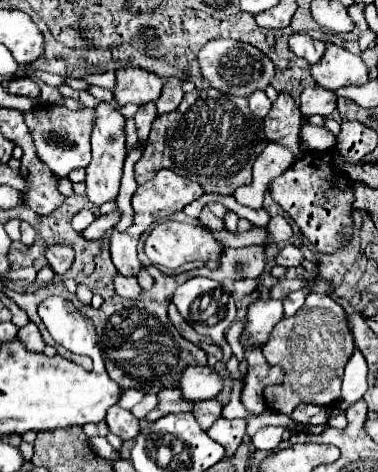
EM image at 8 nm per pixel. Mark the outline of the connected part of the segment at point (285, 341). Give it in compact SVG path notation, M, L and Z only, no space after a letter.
M307 294L305 300L307 302L303 308L291 316L289 322L275 324L269 342L263 346L263 356L267 362L281 366L285 372L281 384L265 386L263 398L269 410L285 416L291 416L301 402L321 408L335 406L335 402L339 402L343 368L355 350L351 328L347 324L347 312L341 304L323 294Z

